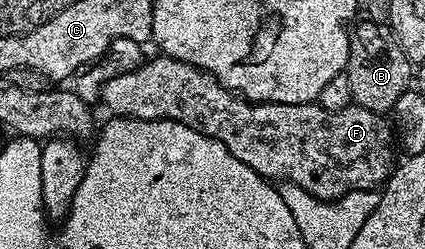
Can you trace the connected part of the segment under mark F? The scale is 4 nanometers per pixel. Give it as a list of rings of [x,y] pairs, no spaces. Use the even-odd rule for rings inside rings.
[[[157,54],[154,60],[153,57],[146,59],[144,64],[131,70],[131,74],[119,74],[119,78],[111,78],[111,82],[107,82],[101,91],[101,100],[117,118],[170,120],[191,126],[191,130],[199,130],[199,134],[207,134],[207,138],[223,142],[223,146],[227,146],[227,150],[231,150],[231,154],[235,154],[239,162],[247,162],[251,170],[255,170],[266,180],[303,186],[307,194],[320,200],[338,200],[348,192],[380,189],[395,167],[395,132],[389,129],[386,117],[380,112],[372,112],[355,103],[338,112],[323,110],[316,102],[254,104],[252,100],[230,92],[210,72],[164,54]]]

